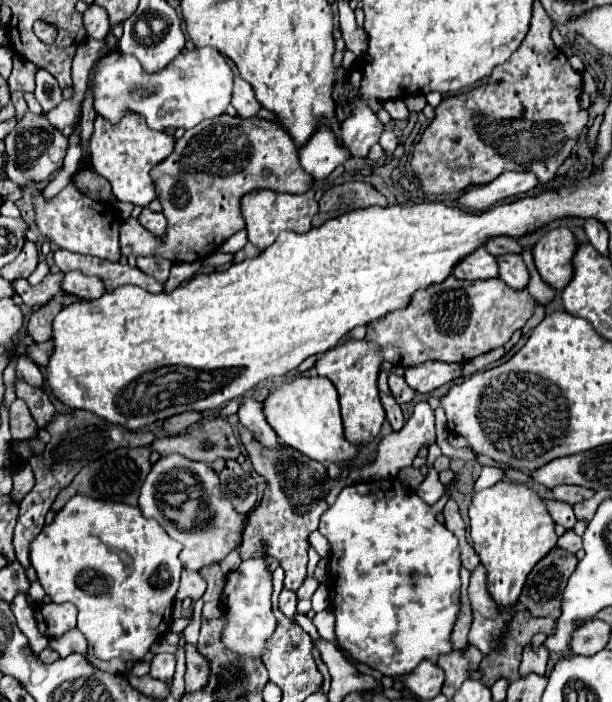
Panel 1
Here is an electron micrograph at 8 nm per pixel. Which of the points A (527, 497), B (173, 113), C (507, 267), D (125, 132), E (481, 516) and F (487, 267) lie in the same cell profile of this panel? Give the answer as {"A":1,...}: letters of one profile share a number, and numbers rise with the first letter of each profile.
{"A":1,"B":2,"C":3,"D":4,"E":1,"F":5}

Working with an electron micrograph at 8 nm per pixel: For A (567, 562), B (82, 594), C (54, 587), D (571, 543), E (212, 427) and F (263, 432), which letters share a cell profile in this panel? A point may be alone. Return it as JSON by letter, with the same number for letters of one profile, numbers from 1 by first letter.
{"A":1,"B":2,"C":2,"D":3,"E":4,"F":5}

